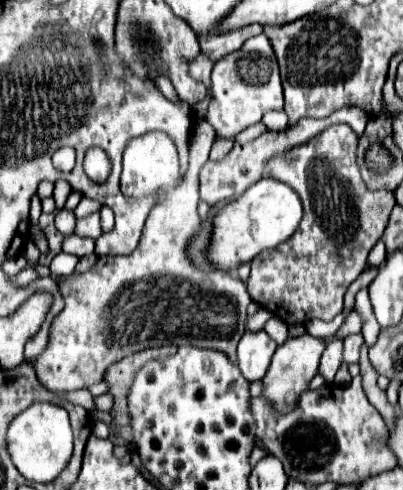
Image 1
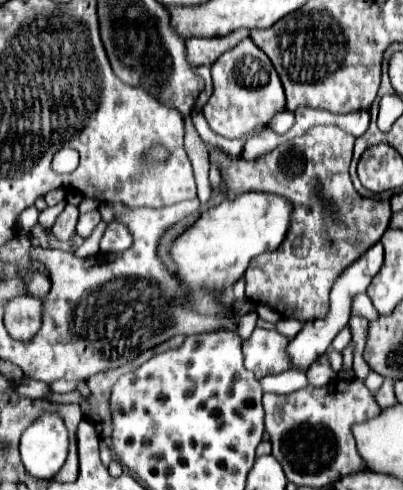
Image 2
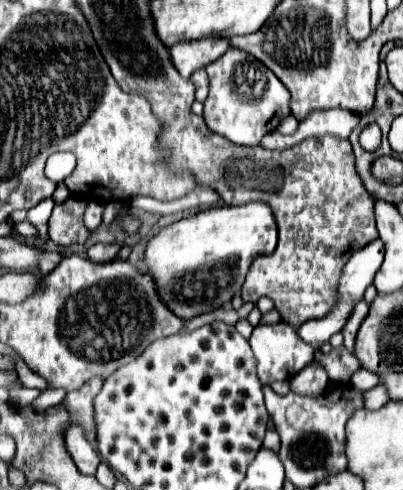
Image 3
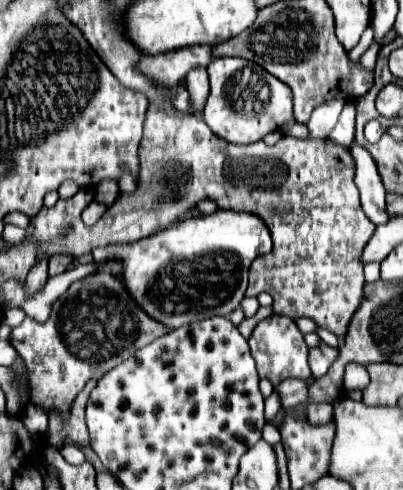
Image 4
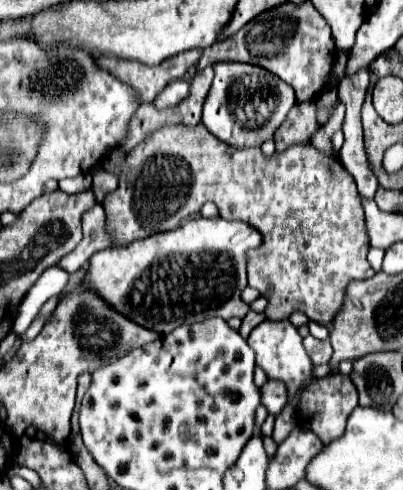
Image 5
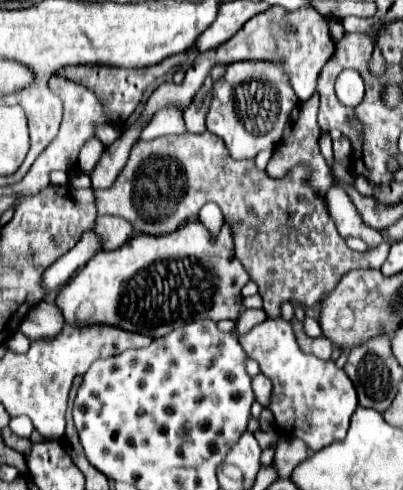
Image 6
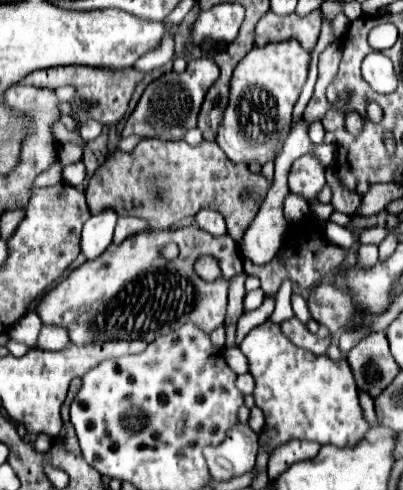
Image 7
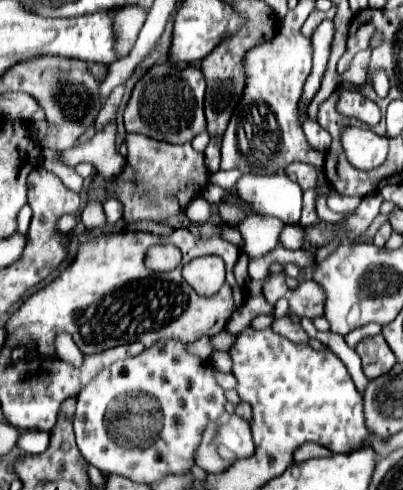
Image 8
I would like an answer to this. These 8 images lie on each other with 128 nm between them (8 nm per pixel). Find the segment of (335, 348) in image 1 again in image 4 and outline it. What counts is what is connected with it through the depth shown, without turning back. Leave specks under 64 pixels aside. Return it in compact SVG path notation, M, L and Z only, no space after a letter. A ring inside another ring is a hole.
M294 378L282 380L274 388L274 392L280 396L280 404L282 404L284 412L288 412L294 406L298 406L298 404L302 404L302 402L308 400L308 386L306 386L304 380L294 380ZM310 404L306 414L308 414L308 420L310 420L312 424L324 424L324 422L332 420L334 410L332 410L330 404Z

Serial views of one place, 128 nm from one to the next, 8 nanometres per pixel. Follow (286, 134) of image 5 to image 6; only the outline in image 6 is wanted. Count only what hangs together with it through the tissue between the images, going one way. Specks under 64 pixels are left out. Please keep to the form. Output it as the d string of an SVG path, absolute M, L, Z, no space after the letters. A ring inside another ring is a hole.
M316 92L306 100L306 102L300 102L288 124L286 124L286 130L284 130L284 140L282 140L282 146L278 148L278 152L272 156L272 160L268 162L268 168L266 172L272 176L272 178L280 178L284 176L286 172L290 172L294 166L308 166L310 168L310 176L308 176L308 184L312 190L316 190L320 196L324 196L328 192L328 188L332 186L332 176L330 176L330 170L320 154L320 148L318 148L318 136L320 136L320 126L318 126L318 108L320 108L320 96L316 96Z

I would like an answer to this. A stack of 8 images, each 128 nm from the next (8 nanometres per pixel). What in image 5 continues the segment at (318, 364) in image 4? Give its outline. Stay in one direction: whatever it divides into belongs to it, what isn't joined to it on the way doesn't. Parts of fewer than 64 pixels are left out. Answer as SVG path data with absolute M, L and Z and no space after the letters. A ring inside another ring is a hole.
M306 336L304 340L304 348L308 352L308 356L312 358L312 362L318 366L318 364L326 364L330 362L330 356L332 356L332 346L328 340L316 340L314 336Z

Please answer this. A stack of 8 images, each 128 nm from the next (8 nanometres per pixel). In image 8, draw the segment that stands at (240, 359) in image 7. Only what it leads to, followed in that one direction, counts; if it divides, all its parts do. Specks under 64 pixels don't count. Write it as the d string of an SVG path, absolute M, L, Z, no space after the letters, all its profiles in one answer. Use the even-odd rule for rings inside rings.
M212 352L212 354L210 354L210 364L212 364L216 370L228 372L228 370L230 370L230 356L228 356L228 352Z

